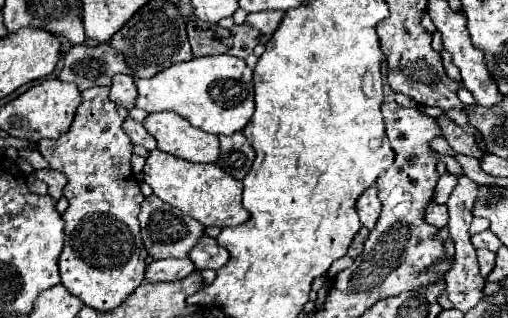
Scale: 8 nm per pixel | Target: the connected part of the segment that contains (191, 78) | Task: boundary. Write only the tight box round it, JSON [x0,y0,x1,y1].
[135,56,253,134]

